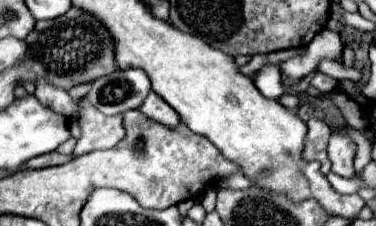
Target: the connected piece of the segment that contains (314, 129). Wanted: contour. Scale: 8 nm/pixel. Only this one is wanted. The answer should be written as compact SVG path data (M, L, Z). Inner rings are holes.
M310 117L308 119L308 139L306 139L306 161L320 161L322 163L322 174L330 172L330 159L326 155L328 139L330 139L330 127L324 123L320 117Z

